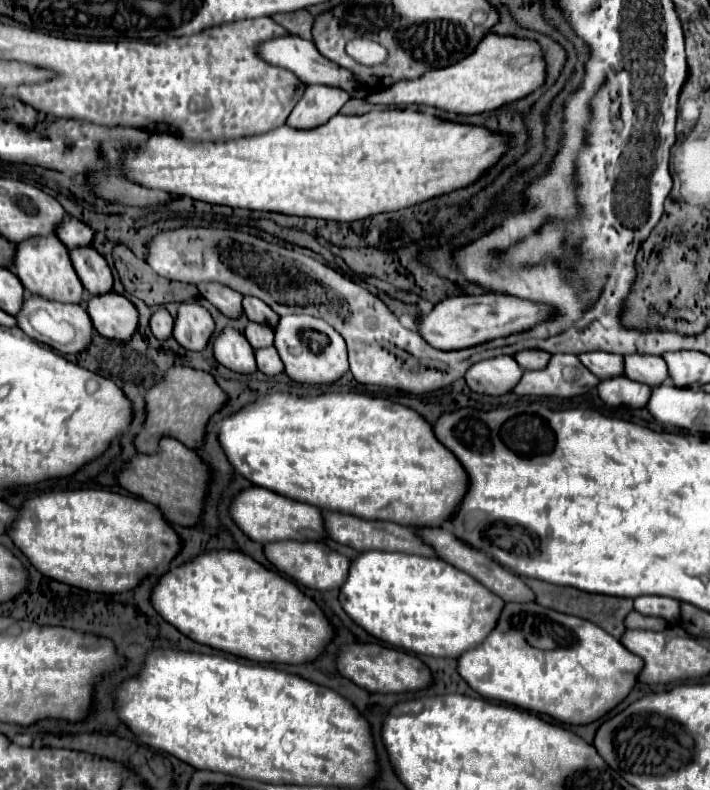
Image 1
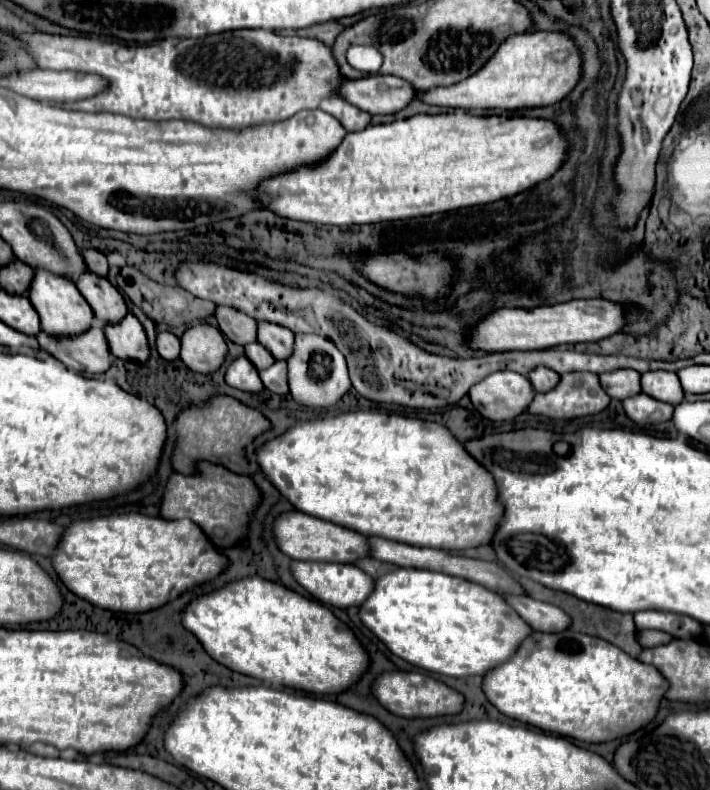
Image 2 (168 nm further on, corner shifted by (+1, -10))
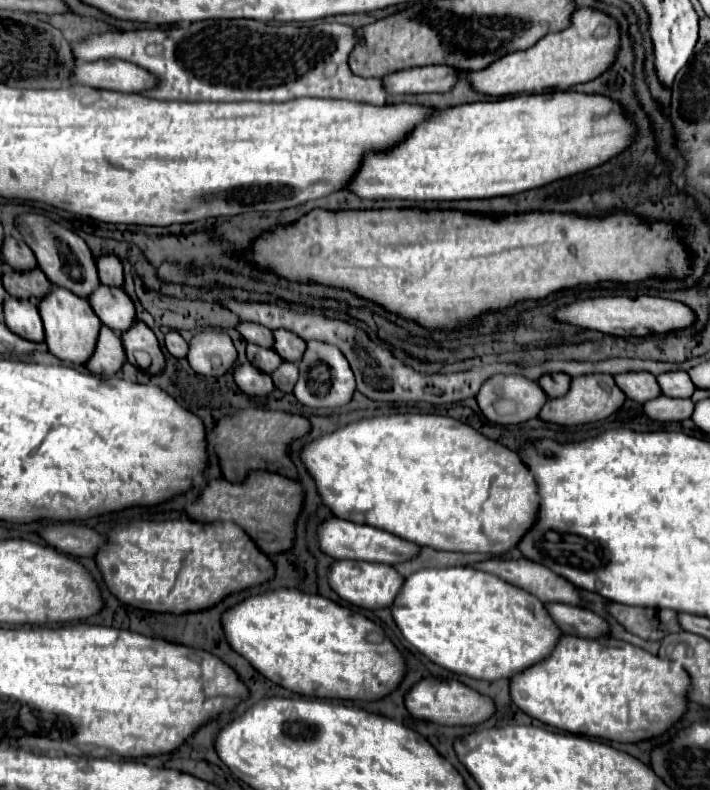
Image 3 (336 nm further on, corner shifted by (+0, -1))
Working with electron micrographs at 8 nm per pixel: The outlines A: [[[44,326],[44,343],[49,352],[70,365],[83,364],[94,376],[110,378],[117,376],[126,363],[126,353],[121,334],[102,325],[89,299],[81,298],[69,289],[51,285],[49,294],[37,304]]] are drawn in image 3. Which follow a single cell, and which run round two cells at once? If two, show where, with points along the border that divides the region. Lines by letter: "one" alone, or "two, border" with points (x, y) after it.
A: two, border (101, 324), (100, 330), (97, 333), (97, 341), (92, 353), (85, 362), (86, 364)

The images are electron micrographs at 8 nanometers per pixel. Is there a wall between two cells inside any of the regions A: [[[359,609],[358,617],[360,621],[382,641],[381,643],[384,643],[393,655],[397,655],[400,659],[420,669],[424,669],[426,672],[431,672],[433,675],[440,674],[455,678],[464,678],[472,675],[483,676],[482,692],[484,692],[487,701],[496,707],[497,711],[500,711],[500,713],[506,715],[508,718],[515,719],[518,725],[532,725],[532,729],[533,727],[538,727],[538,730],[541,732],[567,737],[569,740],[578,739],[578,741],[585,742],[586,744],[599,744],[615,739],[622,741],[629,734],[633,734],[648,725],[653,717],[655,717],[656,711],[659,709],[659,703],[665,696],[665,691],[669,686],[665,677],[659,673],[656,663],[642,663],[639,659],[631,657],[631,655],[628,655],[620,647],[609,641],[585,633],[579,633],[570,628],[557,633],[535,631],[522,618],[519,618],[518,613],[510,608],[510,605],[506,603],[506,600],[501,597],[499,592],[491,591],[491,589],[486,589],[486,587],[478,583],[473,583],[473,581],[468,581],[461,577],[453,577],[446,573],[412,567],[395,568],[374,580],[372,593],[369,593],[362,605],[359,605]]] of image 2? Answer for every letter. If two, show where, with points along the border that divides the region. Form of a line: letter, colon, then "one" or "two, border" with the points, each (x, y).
A: two, border (532, 629), (507, 659), (493, 666), (482, 675)

